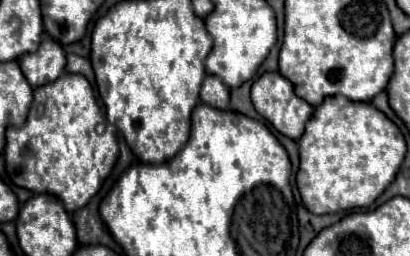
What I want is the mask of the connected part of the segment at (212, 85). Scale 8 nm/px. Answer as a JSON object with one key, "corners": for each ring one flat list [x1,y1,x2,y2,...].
{"corners":[[211,75,205,77,199,99,205,105,211,105,221,111,229,109,229,89,227,89,227,85,223,85,223,81,219,81,219,77,211,77]]}

